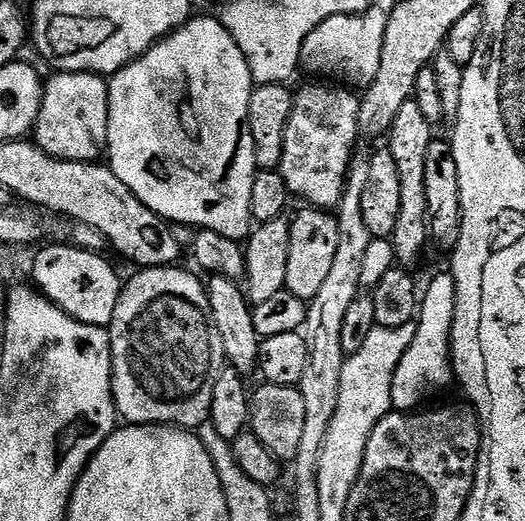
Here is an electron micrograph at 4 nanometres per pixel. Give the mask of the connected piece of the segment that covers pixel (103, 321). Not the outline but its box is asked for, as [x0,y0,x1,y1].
[33,243,123,328]

